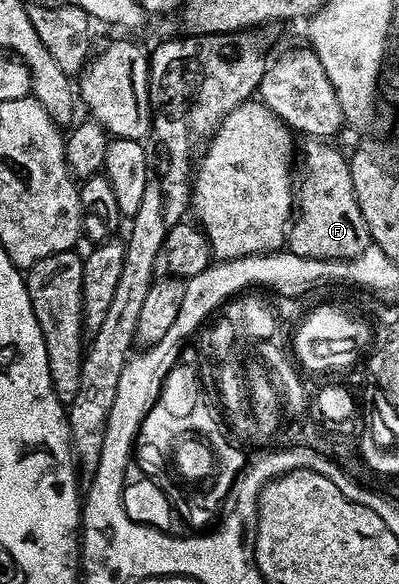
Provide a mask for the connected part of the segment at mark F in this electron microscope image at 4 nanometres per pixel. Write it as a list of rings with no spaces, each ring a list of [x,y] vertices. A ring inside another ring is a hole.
[[[310,139],[305,142],[307,145],[302,149],[302,169],[306,174],[303,175],[302,181],[296,185],[296,216],[291,220],[288,226],[289,244],[296,250],[299,257],[307,257],[308,259],[316,259],[317,261],[351,261],[353,257],[359,257],[365,249],[371,248],[370,232],[368,231],[368,223],[364,223],[364,215],[360,215],[360,203],[356,203],[356,191],[352,187],[352,175],[350,174],[350,163],[347,154],[342,154],[340,150],[333,149],[333,144],[327,143],[322,139]]]

